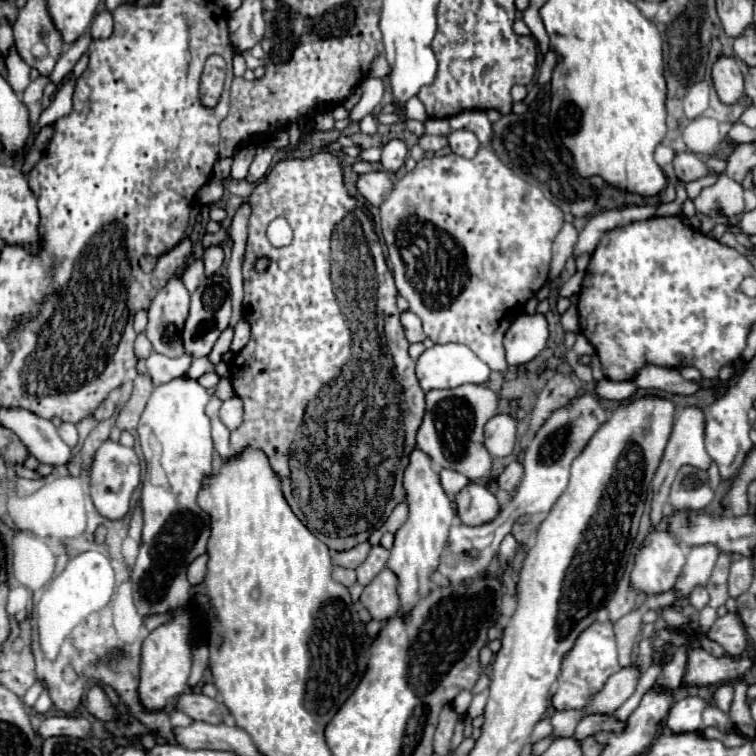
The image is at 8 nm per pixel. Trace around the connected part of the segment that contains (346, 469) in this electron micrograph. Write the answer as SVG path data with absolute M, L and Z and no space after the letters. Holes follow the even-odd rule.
M317 152L317 154L313 154L313 156L309 156L309 158L305 158L305 160L297 160L297 158L289 158L289 160L281 160L281 162L277 162L277 164L275 164L275 166L273 166L273 170L271 170L271 172L269 172L269 174L267 174L267 176L265 176L265 178L263 178L263 180L261 180L261 182L259 182L259 184L257 184L257 186L255 186L255 190L253 190L253 194L251 194L251 196L249 196L249 202L251 202L251 208L253 208L253 212L251 212L251 218L249 218L249 238L247 238L247 250L245 250L245 262L243 262L243 284L245 284L245 300L243 300L243 314L245 314L245 320L247 320L247 322L249 322L249 324L251 324L251 340L249 340L249 344L247 344L247 346L245 346L245 348L243 348L243 350L241 350L241 352L239 352L239 354L237 354L237 356L235 356L235 358L233 358L233 362L231 362L231 364L229 364L229 366L231 366L231 382L233 382L233 386L235 386L235 390L237 390L237 394L239 394L239 398L241 398L241 400L243 400L243 404L245 404L245 418L243 418L243 424L241 424L241 426L239 426L239 428L237 428L237 430L235 430L235 432L231 432L231 444L237 444L237 448L241 448L241 444L245 444L245 446L247 446L247 444L251 444L251 446L257 446L257 448L263 448L263 450L265 450L265 452L269 452L269 454L267 454L267 456L269 456L269 460L271 460L271 466L273 466L273 468L275 468L275 470L277 470L277 474L279 474L279 476L281 476L281 482L283 482L283 494L285 494L285 500L287 500L287 502L289 502L289 506L291 506L291 508L293 508L293 512L295 512L295 514L297 514L297 518L299 518L299 520L301 520L301 522L303 522L303 524L305 524L305 526L307 526L307 528L309 528L309 530L311 530L311 532L313 532L313 534L315 534L315 536L319 536L319 538L321 538L321 540L323 540L323 542L325 542L325 544L327 544L327 546L329 546L329 548L331 548L331 550L337 550L337 552L343 552L343 550L349 550L349 548L353 548L353 546L357 546L357 544L359 544L359 542L363 542L363 540L367 540L367 538L369 538L369 534L371 534L371 532L373 532L373 530L377 530L377 528L379 528L379 526L383 526L383 524L385 524L385 520L387 520L387 518L389 518L389 514L391 514L391 512L393 512L393 508L395 508L395 506L397 506L397 504L399 504L399 502L401 502L401 500L403 500L403 498L405 498L405 492L403 492L403 472L397 472L397 460L401 460L401 452L403 452L403 442L405 442L405 458L409 458L409 454L411 454L411 452L413 452L413 450L415 450L415 446L417 446L417 444L415 444L415 434L417 434L417 430L419 430L419 426L421 426L421 420L423 420L423 414L425 414L425 392L423 392L423 390L421 390L421 386L419 386L419 380L417 380L417 376L415 376L415 360L413 360L413 358L411 358L411 356L407 356L407 348L409 348L409 342L407 342L407 338L405 338L405 332L403 332L403 326L401 326L401 322L399 322L399 310L397 310L397 304L395 304L395 302L397 302L397 288L395 288L395 282L393 282L393 274L391 274L391 270L389 270L389 268L387 268L387 264L386 264L386 265L382 265L382 266L385 266L385 270L377 270L377 268L379 268L379 266L377 266L377 264L373 264L373 257L381 257L381 256L384 256L384 253L383 253L383 249L382 249L382 246L381 246L381 244L380 244L380 242L379 242L379 236L377 236L377 234L375 234L375 230L373 230L373 224L371 224L371 218L369 218L369 220L367 220L367 214L365 214L365 208L363 208L363 204L361 204L361 202L359 202L359 200L357 200L357 198L353 198L353 196L349 196L349 194L347 194L347 188L345 188L345 180L343 180L343 178L341 178L341 162L339 162L339 158L337 158L337 156L335 156L335 154L331 154L331 152ZM355 210L359 210L359 220L361 220L361 222L363 222L363 228L365 228L365 232L363 232L363 228L361 228L361 222L359 222L359 220L357 220L357 218L353 218L353 216L347 216L347 214L349 214L349 212L353 212L353 214L355 214ZM275 216L283 216L283 218L285 218L285 220L287 220L287 222L289 222L289 226L295 226L295 236L293 236L293 244L289 244L289 246L281 246L281 248L275 248L275 246L271 246L271 244L269 244L269 242L267 242L267 234L265 234L265 230L267 230L267 226L269 226L269 222L271 222L271 220L275 220ZM259 256L269 256L269 258L271 258L271 264L269 264L269 268L267 268L267 270L265 270L265 272L255 272L255 260L257 260L257 258L259 258ZM373 296L377 296L377 306L375 306L375 312L377 312L377 318L375 318L375 322L377 322L377 324L373 324ZM349 328L351 328L351 332L353 332L353 352L351 352L351 358L349 358L349 362L347 362L347 364L345 364L345 360L347 360L347 356L349 356L349 350L351 350L351 332L349 332ZM389 384L397 384L397 388L399 388L399 394L397 394L397 396L399 396L399 398L401 398L401 406L399 406L399 408L397 408L397 410L391 410L391 406L389 406L389 404L391 404L391 392L389 392L389 390L391 390L391 388L389 388ZM313 480L319 480L319 484L321 484L321 488L323 488L323 496L325 496L325 516L323 516L323 518L321 518L321 520L319 520L319 518L317 518L317 516L321 516L321 512L317 512L317 510L315 510L315 508L313 508L313 506L315 506L315 504L317 504L317 500L313 500L313 498L315 498L315 494L313 494L313 486L311 486L311 482L313 482Z

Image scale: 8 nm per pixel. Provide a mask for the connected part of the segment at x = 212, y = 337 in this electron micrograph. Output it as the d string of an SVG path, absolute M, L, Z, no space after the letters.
M213 274L213 276L209 276L191 294L191 312L189 312L189 318L185 322L185 330L183 330L185 352L193 354L195 358L207 356L211 352L215 340L219 338L221 330L227 328L229 318L231 318L231 292L229 292L229 282L221 274Z

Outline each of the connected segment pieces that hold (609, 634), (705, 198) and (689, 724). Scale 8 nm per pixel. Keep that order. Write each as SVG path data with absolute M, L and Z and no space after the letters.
M593 622L589 628L585 628L579 634L573 648L563 656L559 686L551 698L553 708L555 710L583 710L585 704L597 692L603 690L607 678L619 670L621 670L621 666L617 662L617 644L615 644L615 636L613 636L613 624L611 622Z
M721 174L719 180L705 188L695 200L693 200L697 212L703 212L707 216L719 216L725 214L729 218L743 214L743 186L735 180L729 180L729 176Z
M687 696L683 700L677 700L669 710L667 726L673 732L695 732L703 726L703 710L707 706L707 700L699 696Z

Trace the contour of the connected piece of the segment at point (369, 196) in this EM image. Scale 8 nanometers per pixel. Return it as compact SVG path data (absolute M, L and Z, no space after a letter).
M371 172L371 174L361 174L357 180L357 190L361 196L375 208L381 206L381 202L391 194L393 190L393 178L387 172Z

